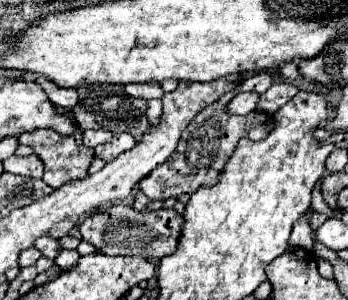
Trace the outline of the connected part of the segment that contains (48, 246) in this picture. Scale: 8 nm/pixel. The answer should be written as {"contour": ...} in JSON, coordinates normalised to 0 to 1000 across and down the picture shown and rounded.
{"contour":[[[109,793],[109,800],[98,807],[98,827],[109,827],[109,833],[121,840],[121,853],[132,853],[132,860],[144,860],[144,867],[155,867],[155,860],[167,853],[167,840],[178,833],[161,793]]]}

